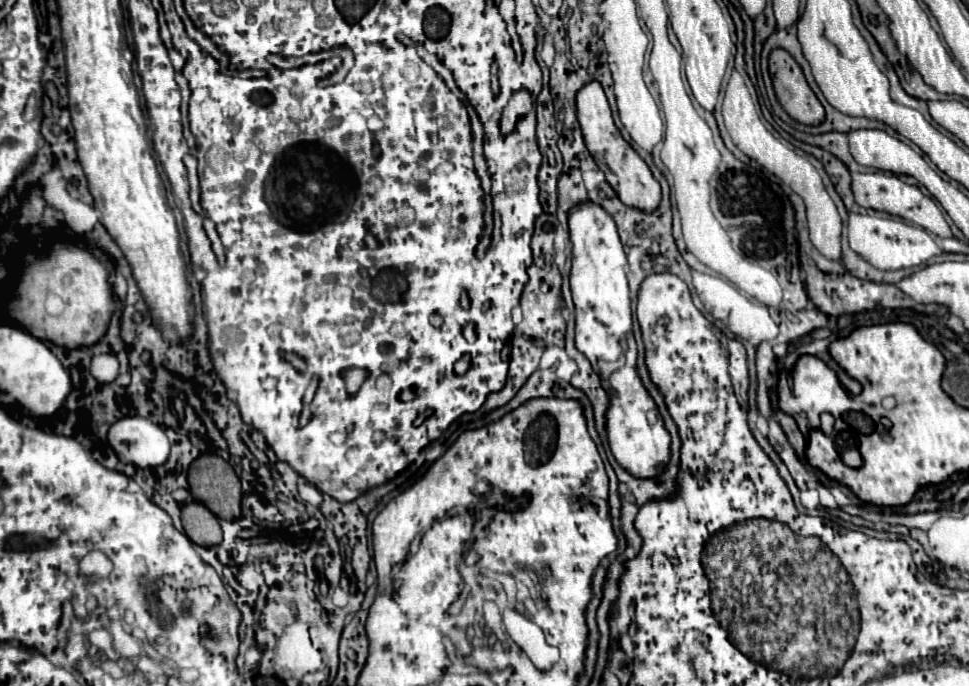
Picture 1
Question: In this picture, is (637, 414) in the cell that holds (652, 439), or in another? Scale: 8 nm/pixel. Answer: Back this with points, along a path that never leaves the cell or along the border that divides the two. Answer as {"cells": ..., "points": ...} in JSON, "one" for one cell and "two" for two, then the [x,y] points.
{"cells":"one","points":[[645,428]]}

